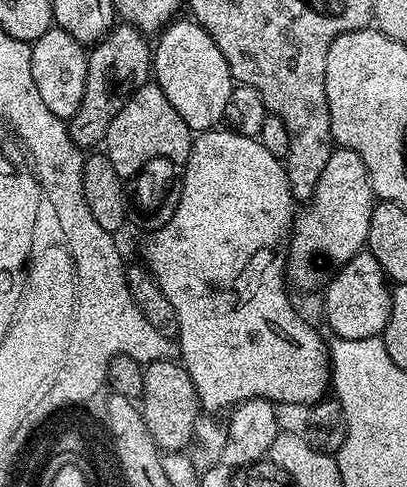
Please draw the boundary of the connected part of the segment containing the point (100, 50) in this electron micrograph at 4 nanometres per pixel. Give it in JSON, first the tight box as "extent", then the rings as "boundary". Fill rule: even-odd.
{"extent":[68,21,152,149],"boundary":[[[121,21],[115,22],[114,26],[110,28],[110,32],[105,35],[103,39],[100,40],[99,43],[93,44],[89,48],[88,54],[86,56],[86,60],[88,61],[88,77],[86,78],[86,88],[84,89],[84,101],[80,101],[80,109],[76,114],[68,120],[68,130],[70,132],[70,136],[72,137],[72,141],[75,145],[83,149],[94,149],[94,147],[103,142],[106,138],[106,134],[108,133],[108,125],[112,125],[112,120],[116,117],[116,113],[120,113],[120,109],[124,109],[124,105],[129,101],[131,97],[134,96],[135,91],[138,88],[144,86],[152,75],[152,47],[148,42],[146,44],[147,36],[143,34],[143,32],[137,31],[136,28],[133,27],[131,23],[124,23]]]}

